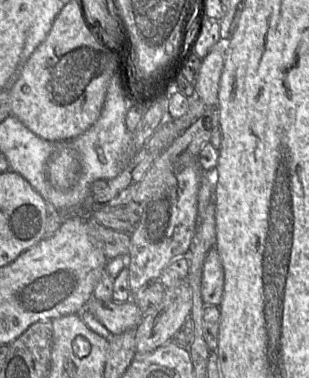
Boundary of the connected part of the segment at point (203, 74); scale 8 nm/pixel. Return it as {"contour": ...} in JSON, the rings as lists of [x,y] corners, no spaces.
{"contour":[[[223,42],[220,45],[216,45],[202,59],[195,91],[206,106],[218,105],[220,79],[225,65],[225,59],[226,44]]]}

